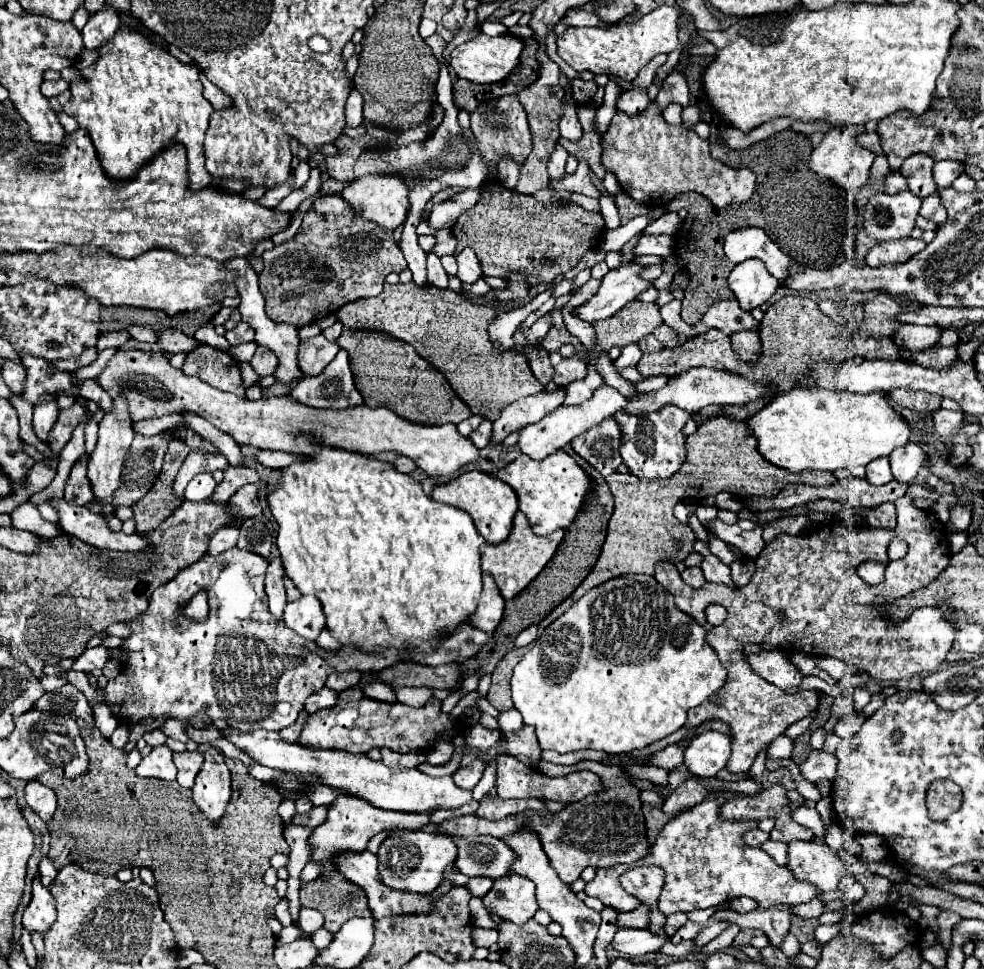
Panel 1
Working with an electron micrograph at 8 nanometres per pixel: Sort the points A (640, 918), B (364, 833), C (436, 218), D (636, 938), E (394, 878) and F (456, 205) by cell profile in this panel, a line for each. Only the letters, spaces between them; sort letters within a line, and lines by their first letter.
A
B
C F
D
E

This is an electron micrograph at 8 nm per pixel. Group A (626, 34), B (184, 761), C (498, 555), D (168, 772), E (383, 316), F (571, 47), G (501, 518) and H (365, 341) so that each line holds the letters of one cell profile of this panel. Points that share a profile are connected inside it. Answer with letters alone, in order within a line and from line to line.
A F
B
C
D
E
G
H

